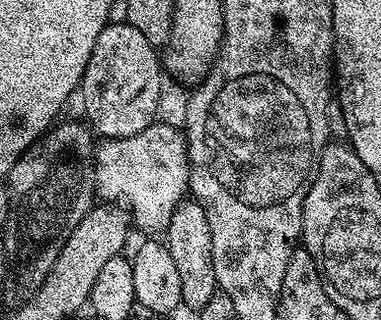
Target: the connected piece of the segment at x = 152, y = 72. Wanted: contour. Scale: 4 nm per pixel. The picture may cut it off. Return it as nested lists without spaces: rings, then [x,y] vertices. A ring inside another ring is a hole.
[[[108,23],[101,35],[97,35],[97,43],[93,43],[81,82],[83,109],[87,112],[90,128],[100,138],[106,139],[137,135],[145,131],[145,127],[156,124],[155,112],[159,109],[159,96],[163,93],[162,76],[161,57],[156,46],[151,45],[137,27]]]

